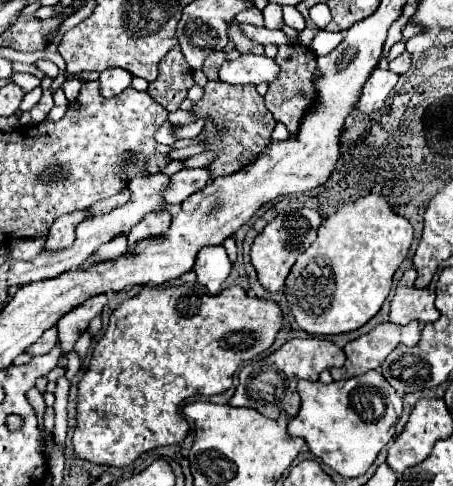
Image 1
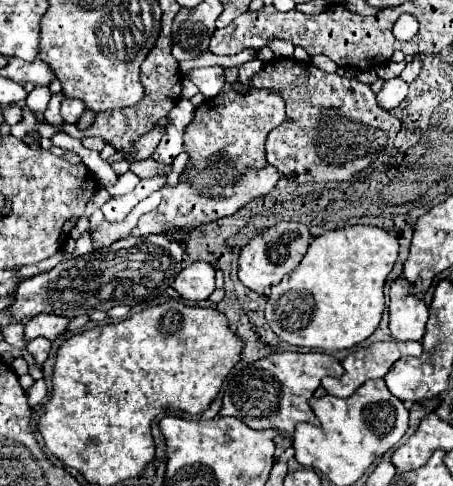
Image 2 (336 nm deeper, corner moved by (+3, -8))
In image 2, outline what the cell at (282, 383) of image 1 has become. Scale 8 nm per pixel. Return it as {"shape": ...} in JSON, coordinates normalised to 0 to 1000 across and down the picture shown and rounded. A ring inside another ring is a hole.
{"shape":[[[611,724],[589,737],[576,737],[528,765],[510,765],[497,782],[492,807],[492,840],[483,856],[514,856],[541,868],[558,885],[607,881],[616,885],[616,918],[611,938],[642,918],[647,885],[660,868],[700,872],[700,856],[682,835],[682,819],[691,815],[695,798],[704,794],[713,774],[757,774],[753,745],[735,733],[704,728],[704,724]]]}

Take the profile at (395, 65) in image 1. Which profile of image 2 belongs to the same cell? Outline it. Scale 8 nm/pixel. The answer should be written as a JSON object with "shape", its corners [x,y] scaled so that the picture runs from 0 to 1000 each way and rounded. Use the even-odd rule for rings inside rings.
{"shape":[[[916,115],[916,123],[903,128],[903,132],[894,136],[894,144],[885,148],[885,160],[903,173],[903,169],[912,169],[912,165],[921,160],[925,144],[929,144],[929,115]]]}

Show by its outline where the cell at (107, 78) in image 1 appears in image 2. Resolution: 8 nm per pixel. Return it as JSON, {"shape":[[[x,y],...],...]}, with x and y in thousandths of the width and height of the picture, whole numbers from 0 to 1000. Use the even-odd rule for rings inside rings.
{"shape":[[[143,202],[135,214],[135,239],[143,251],[157,251],[157,255],[166,255],[188,226],[192,226],[188,210],[179,210],[170,202]]]}

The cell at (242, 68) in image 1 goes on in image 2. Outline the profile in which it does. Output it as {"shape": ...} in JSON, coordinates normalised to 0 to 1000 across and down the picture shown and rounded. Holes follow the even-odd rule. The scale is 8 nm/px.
{"shape":[[[488,136],[430,140],[430,144],[422,144],[417,160],[453,202],[479,198],[497,177],[497,144]]]}

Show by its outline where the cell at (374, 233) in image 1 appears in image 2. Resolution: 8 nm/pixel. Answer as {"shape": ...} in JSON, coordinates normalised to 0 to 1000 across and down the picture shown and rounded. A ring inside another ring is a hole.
{"shape":[[[762,465],[691,490],[664,543],[598,593],[585,630],[598,679],[638,708],[709,720],[757,720],[801,704],[841,663],[845,588],[876,523],[876,490],[832,465]]]}

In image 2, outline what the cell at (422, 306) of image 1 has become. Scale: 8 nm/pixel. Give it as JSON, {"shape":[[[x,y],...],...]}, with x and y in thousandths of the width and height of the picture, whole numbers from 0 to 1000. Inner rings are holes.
{"shape":[[[876,572],[859,601],[859,679],[868,700],[929,700],[938,687],[938,667],[947,654],[947,634],[929,613],[903,601],[907,584],[898,572]]]}

